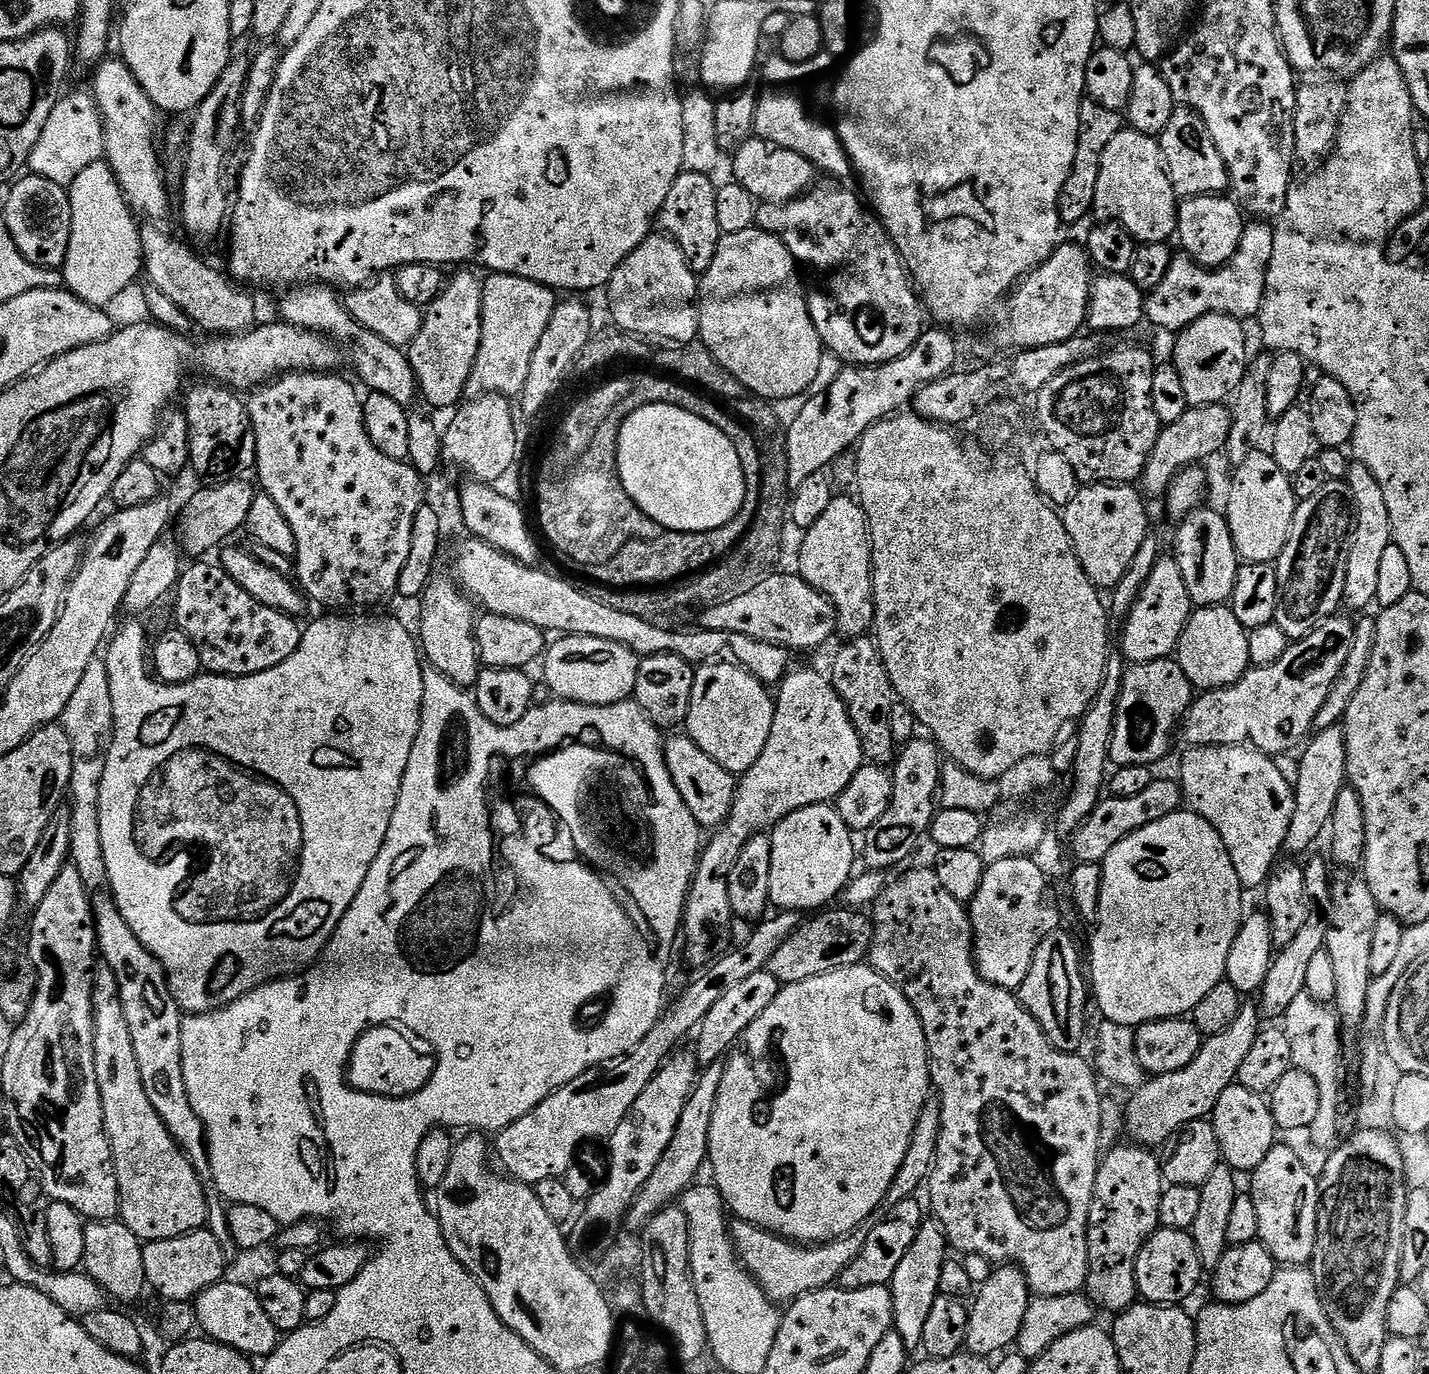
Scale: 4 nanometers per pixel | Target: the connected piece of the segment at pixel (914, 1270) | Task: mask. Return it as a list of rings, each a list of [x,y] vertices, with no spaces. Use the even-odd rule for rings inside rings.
[[[928,1218],[919,1230],[918,1238],[914,1238],[914,1246],[910,1246],[910,1251],[906,1254],[906,1258],[902,1258],[898,1270],[894,1270],[894,1278],[890,1285],[892,1323],[895,1332],[902,1334],[909,1350],[919,1349],[923,1345],[926,1318],[930,1318],[930,1310],[940,1295],[942,1266],[949,1256],[950,1245],[944,1227],[936,1219]]]

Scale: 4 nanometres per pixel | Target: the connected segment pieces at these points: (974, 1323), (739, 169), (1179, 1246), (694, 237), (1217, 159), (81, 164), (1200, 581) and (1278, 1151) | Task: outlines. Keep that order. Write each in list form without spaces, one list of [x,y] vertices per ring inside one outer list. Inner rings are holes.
[[[1000,1266],[993,1271],[992,1277],[979,1285],[968,1313],[967,1351],[974,1355],[995,1357],[1017,1343],[1019,1331],[1022,1330],[1030,1301],[1028,1278],[1021,1268]],[[976,1300],[976,1301],[975,1301]]]
[[[749,138],[735,149],[734,155],[731,179],[742,185],[757,202],[765,200],[768,204],[783,206],[803,196],[817,183],[818,169],[810,161],[768,140]]]
[[[1160,1228],[1148,1237],[1136,1259],[1136,1291],[1147,1303],[1180,1306],[1195,1294],[1200,1275],[1205,1272],[1196,1243],[1188,1232]]]
[[[681,172],[674,186],[670,186],[670,194],[666,194],[666,202],[658,217],[659,223],[664,223],[663,231],[680,247],[690,270],[697,274],[704,273],[710,262],[714,262],[714,254],[718,254],[722,235],[718,226],[717,185],[712,182],[712,176]]]
[[[1177,107],[1176,113],[1170,118],[1170,126],[1166,126],[1166,130],[1158,137],[1158,148],[1159,144],[1162,163],[1177,197],[1219,196],[1229,191],[1230,181],[1222,154],[1218,154],[1214,142],[1201,127],[1200,115],[1192,109]]]
[[[87,91],[73,96],[61,95],[27,162],[31,175],[41,176],[55,184],[69,186],[86,166],[98,163],[104,156],[104,119],[96,108],[96,97]]]
[[[1201,506],[1185,520],[1179,521],[1174,559],[1182,570],[1182,578],[1186,582],[1188,597],[1193,605],[1224,606],[1231,601],[1241,561],[1236,554],[1227,515],[1208,507]]]
[[[1278,1142],[1252,1173],[1250,1195],[1259,1218],[1258,1238],[1270,1250],[1279,1265],[1301,1267],[1307,1265],[1313,1256],[1317,1242],[1317,1215],[1320,1213],[1319,1179],[1312,1174],[1303,1158],[1284,1142]]]

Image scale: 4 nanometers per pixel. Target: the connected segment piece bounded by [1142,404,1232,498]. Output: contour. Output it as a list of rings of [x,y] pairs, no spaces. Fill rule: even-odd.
[[[1198,404],[1189,406],[1186,414],[1178,418],[1178,422],[1161,427],[1158,442],[1154,442],[1154,450],[1144,467],[1142,492],[1148,498],[1160,498],[1168,491],[1173,478],[1183,470],[1197,462],[1204,462],[1207,456],[1215,452],[1223,453],[1228,436],[1230,436],[1232,420],[1231,407],[1224,404]]]

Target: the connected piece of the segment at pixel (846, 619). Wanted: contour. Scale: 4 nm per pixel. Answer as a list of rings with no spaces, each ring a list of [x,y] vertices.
[[[833,495],[830,506],[826,506],[822,513],[822,518],[818,518],[818,522],[814,522],[814,526],[803,533],[798,574],[807,584],[814,586],[831,600],[836,607],[839,631],[845,632],[845,637],[855,638],[865,635],[873,627],[876,607],[872,601],[872,535],[868,532],[868,519],[863,508],[849,496]]]

